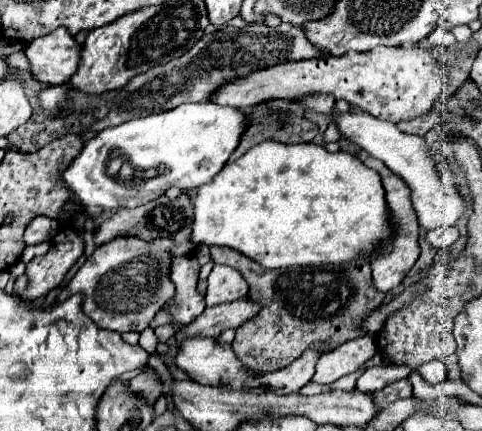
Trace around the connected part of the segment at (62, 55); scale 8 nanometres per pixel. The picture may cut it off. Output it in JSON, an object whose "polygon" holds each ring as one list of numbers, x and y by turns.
{"polygon":[[56,28,48,36,32,40,24,54,34,80,42,84,66,84,78,68,80,44,66,28]]}

